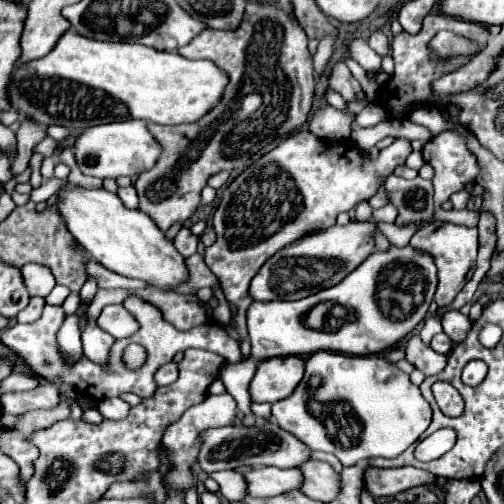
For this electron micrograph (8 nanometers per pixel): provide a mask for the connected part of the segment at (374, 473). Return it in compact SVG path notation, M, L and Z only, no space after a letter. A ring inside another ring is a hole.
M368 467L364 473L366 489L374 498L391 497L410 487L433 484L436 475L418 467L398 467L398 469L376 469Z

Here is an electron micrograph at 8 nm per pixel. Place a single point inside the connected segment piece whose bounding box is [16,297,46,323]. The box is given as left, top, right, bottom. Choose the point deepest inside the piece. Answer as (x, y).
(32, 313)

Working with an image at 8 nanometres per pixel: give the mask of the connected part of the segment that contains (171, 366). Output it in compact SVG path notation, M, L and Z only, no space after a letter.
M172 361L172 363L166 363L162 365L158 371L156 371L156 383L158 385L170 385L178 379L178 365Z

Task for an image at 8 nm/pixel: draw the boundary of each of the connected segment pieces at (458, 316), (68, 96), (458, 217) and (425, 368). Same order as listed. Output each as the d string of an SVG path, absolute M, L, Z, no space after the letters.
M450 310L442 317L442 327L444 333L454 341L460 343L462 339L466 339L472 323L468 316L462 314L459 310Z
M68 31L60 37L50 55L36 59L32 63L24 63L12 73L8 95L12 107L20 115L26 115L46 125L64 125L80 133L94 125L126 121L126 119L144 119L158 125L196 123L198 119L202 119L202 115L206 115L206 111L212 111L218 105L218 99L222 99L226 83L228 83L226 71L218 69L212 61L206 59L192 61L178 53L156 51L146 45L106 43Z
M438 209L434 219L442 219L442 221L452 221L452 223L462 223L462 225L468 225L468 227L476 227L478 225L478 213L476 211L470 211L470 209L462 209L462 211L442 211Z
M412 335L405 347L405 358L420 369L424 375L436 375L446 367L448 355L436 353L430 345L426 345L420 335Z

